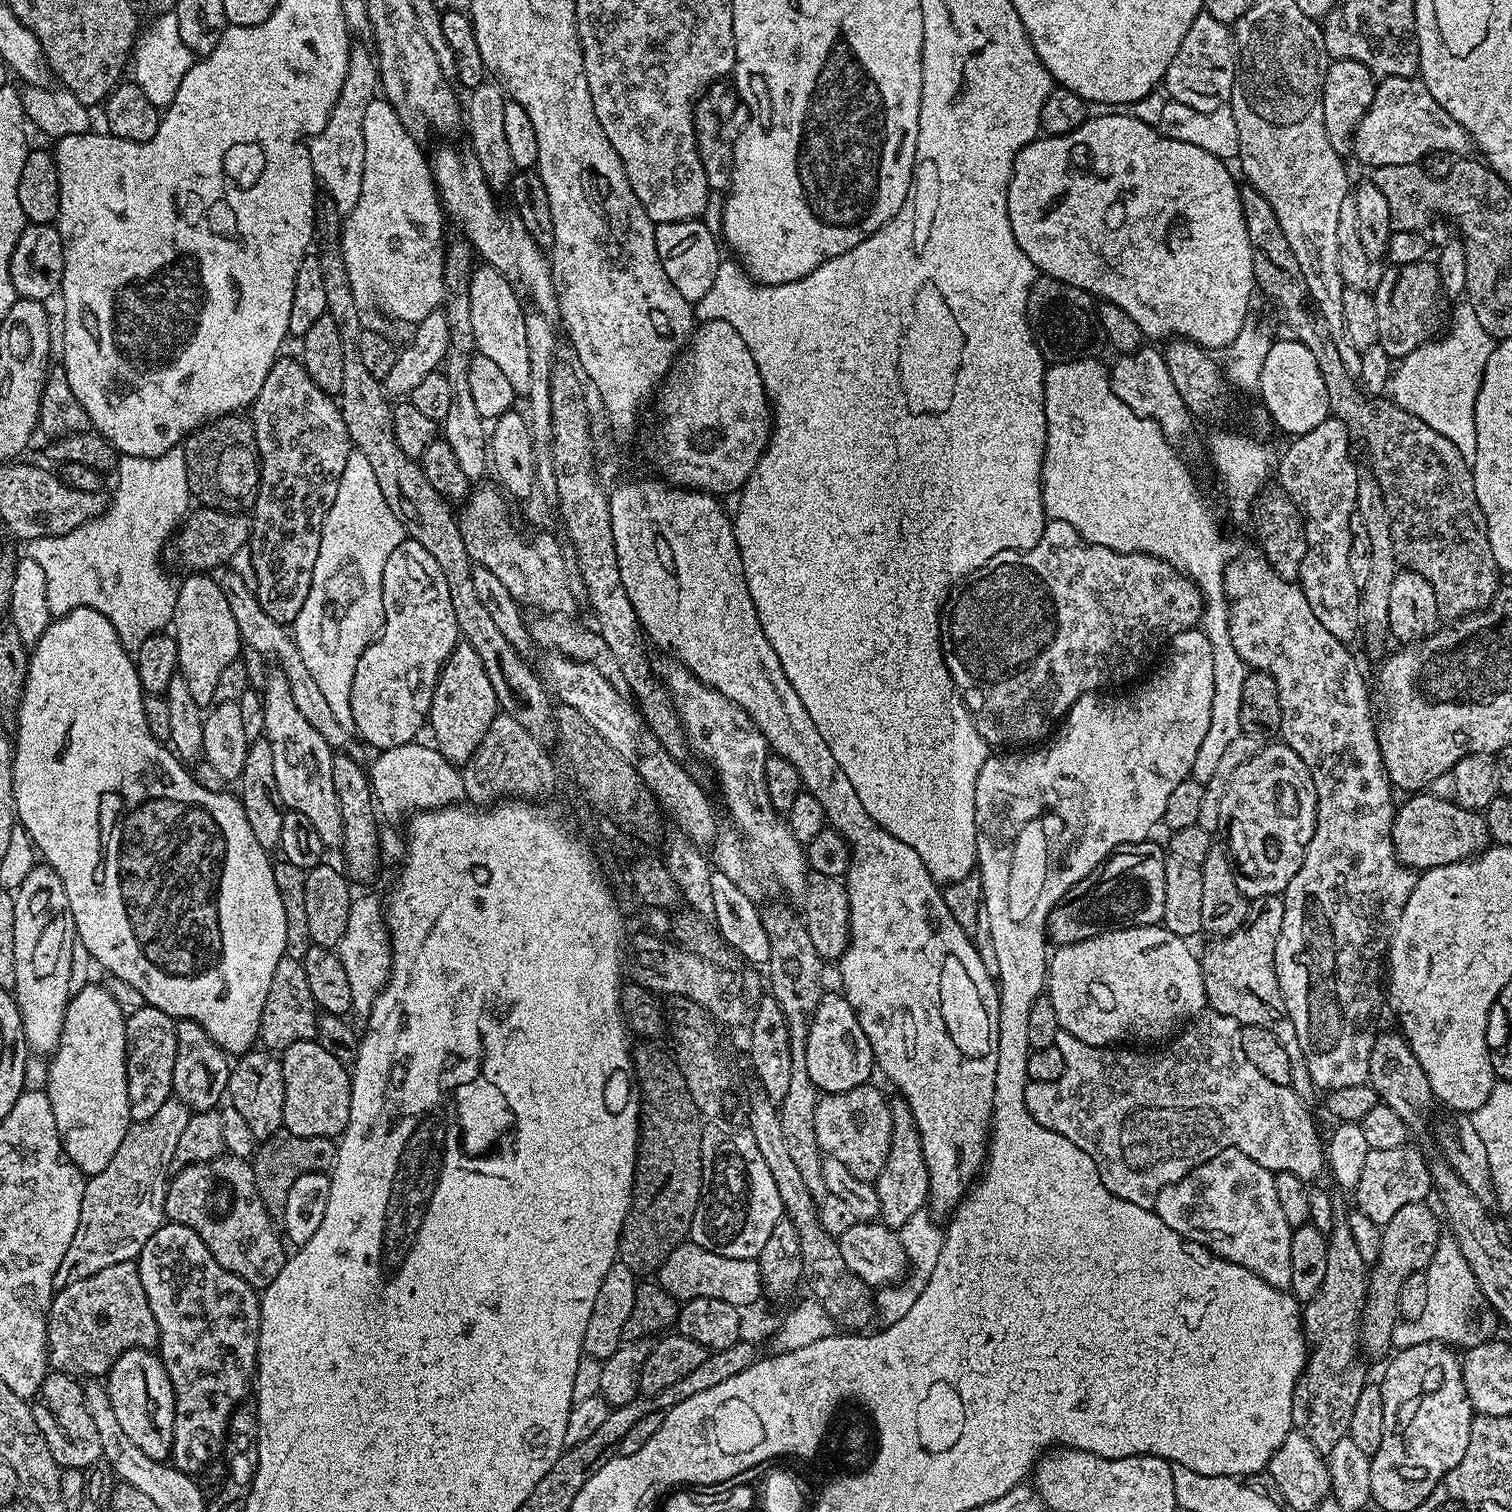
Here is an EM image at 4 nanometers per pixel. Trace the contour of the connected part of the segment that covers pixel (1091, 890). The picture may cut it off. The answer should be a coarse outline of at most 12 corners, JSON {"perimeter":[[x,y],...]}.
{"perimeter":[[1125,844],[1050,910],[1048,939],[1077,944],[1159,925],[1166,852]]}

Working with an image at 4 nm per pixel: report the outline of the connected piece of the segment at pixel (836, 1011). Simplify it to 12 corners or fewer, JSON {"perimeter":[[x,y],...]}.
{"perimeter":[[824,994],[806,1068],[824,1094],[873,1079],[872,1047],[843,995]]}

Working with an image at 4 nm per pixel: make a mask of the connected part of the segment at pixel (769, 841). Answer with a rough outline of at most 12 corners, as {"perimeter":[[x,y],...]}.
{"perimeter":[[659,665],[740,840],[715,867],[751,900],[803,897],[806,852],[770,802],[770,749],[742,706]]}

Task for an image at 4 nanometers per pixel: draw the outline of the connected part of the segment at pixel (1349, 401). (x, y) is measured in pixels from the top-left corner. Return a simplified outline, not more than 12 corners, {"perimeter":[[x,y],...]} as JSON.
{"perimeter":[[1241,187],[1257,289],[1368,443],[1397,565],[1455,622],[1502,587],[1471,463],[1346,374],[1270,202]]}

